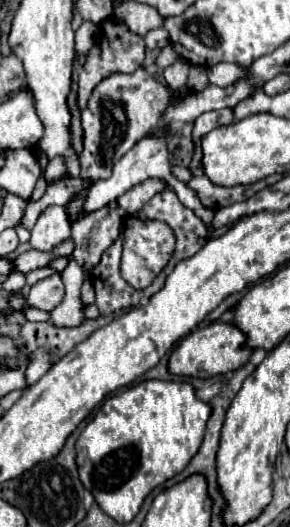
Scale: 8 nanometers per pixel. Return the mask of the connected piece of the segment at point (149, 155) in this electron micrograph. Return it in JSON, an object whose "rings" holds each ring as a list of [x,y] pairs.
{"rings":[[[146,135],[144,139],[140,139],[140,141],[114,165],[112,175],[110,175],[108,179],[100,179],[100,181],[96,181],[96,183],[88,189],[88,195],[86,195],[84,205],[82,205],[82,213],[92,213],[92,211],[98,211],[98,209],[106,207],[108,203],[112,203],[112,201],[116,201],[120,195],[124,195],[128,189],[132,189],[134,185],[138,185],[138,183],[142,183],[142,181],[146,181],[146,179],[152,179],[152,177],[164,179],[164,181],[168,183],[168,187],[170,187],[174,193],[178,193],[178,199],[180,199],[188,209],[192,209],[192,211],[196,213],[196,217],[200,217],[200,221],[202,221],[208,229],[212,227],[212,215],[214,215],[214,211],[208,211],[208,207],[204,207],[204,205],[200,203],[200,199],[196,199],[196,195],[192,195],[192,191],[188,191],[188,185],[182,183],[180,179],[176,179],[176,177],[172,175],[172,167],[170,167],[170,163],[168,163],[166,139],[164,139],[164,137],[162,137],[162,139],[156,139],[156,137],[152,137],[152,135]]]}

